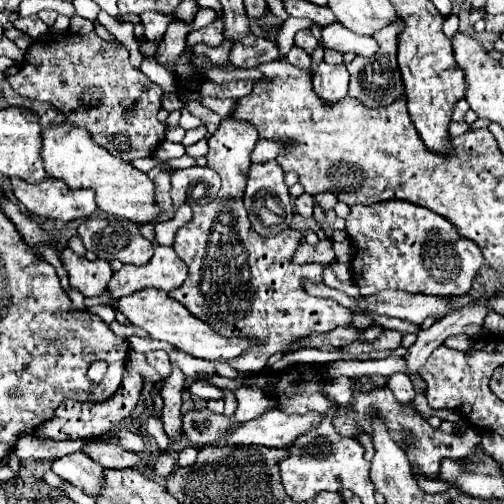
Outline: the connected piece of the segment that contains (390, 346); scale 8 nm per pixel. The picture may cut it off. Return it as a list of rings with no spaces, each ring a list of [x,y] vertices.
[[[384,330],[382,336],[374,344],[368,346],[368,350],[370,352],[374,352],[374,350],[396,350],[400,346],[400,342],[402,342],[402,334],[400,332]]]

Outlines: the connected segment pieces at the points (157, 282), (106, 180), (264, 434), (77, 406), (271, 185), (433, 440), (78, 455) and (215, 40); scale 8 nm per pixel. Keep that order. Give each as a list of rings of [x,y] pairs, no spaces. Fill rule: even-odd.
[[[158,244],[148,264],[144,266],[124,264],[120,272],[114,272],[108,284],[108,294],[112,298],[110,306],[115,309],[120,296],[128,296],[148,286],[170,292],[186,280],[186,274],[188,274],[188,266],[178,258],[174,248]]]
[[[62,124],[42,132],[42,160],[52,178],[64,180],[68,188],[92,188],[96,192],[96,204],[102,212],[126,218],[134,224],[156,224],[162,210],[156,206],[154,182],[132,164],[112,156],[96,142],[84,128]]]
[[[270,410],[250,422],[244,422],[236,428],[230,428],[226,434],[228,444],[244,446],[268,446],[268,448],[288,448],[298,436],[316,428],[326,414],[308,412],[308,414],[284,414]]]
[[[124,372],[122,384],[116,390],[114,396],[110,396],[104,402],[80,402],[80,400],[64,400],[60,408],[56,410],[54,418],[44,422],[36,436],[40,438],[52,438],[52,440],[82,440],[82,438],[96,438],[102,434],[108,434],[110,428],[118,426],[124,418],[130,416],[130,412],[136,408],[138,398],[142,394],[142,376],[138,372]]]
[[[268,160],[264,164],[250,164],[248,186],[244,190],[244,206],[248,208],[252,228],[262,236],[270,236],[272,232],[278,232],[290,226],[294,210],[292,210],[288,186],[284,182],[284,170],[276,160]]]
[[[378,388],[372,392],[360,392],[354,390],[352,400],[350,400],[350,408],[344,408],[340,404],[336,404],[336,412],[334,412],[334,426],[342,436],[352,436],[358,438],[360,432],[372,434],[372,420],[380,418],[384,420],[384,426],[388,428],[392,440],[404,448],[408,462],[412,466],[412,472],[416,476],[424,476],[424,478],[436,478],[440,476],[440,460],[450,458],[450,460],[470,460],[476,454],[476,448],[480,446],[480,438],[482,434],[474,428],[468,428],[464,434],[444,434],[438,428],[432,428],[418,412],[412,404],[402,406],[394,394],[390,390]],[[412,438],[412,442],[408,444],[406,440]]]
[[[74,452],[52,462],[52,472],[62,480],[78,486],[84,494],[96,496],[104,486],[102,466],[90,460],[84,452]]]
[[[217,16],[216,19],[206,27],[191,32],[188,35],[186,47],[192,51],[194,45],[198,43],[204,43],[212,47],[220,45],[224,40],[223,25],[224,18]]]

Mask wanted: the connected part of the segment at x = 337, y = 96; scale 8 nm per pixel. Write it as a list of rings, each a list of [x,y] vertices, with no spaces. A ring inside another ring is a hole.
[[[322,62],[312,80],[314,92],[324,104],[336,104],[348,94],[348,72],[344,66],[332,66]]]

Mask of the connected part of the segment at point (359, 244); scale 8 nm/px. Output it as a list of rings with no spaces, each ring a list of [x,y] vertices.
[[[402,200],[352,206],[346,218],[346,232],[356,248],[352,282],[360,288],[362,296],[386,288],[428,296],[462,296],[468,294],[484,260],[480,248],[472,240],[462,238],[440,214]]]

